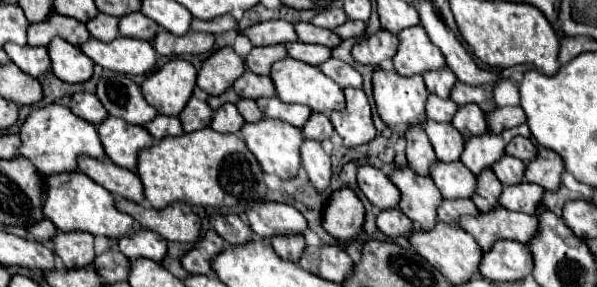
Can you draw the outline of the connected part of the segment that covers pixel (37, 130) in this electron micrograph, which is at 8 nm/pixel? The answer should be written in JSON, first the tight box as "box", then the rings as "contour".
{"box":[18,104,106,174],"contour":[[[46,104],[42,108],[34,108],[18,132],[22,144],[20,144],[20,156],[28,158],[40,174],[58,174],[58,172],[72,172],[76,170],[76,158],[80,154],[92,156],[92,158],[106,158],[96,126],[86,122],[84,118],[78,118],[74,112],[70,112],[66,106],[60,104]]]}

